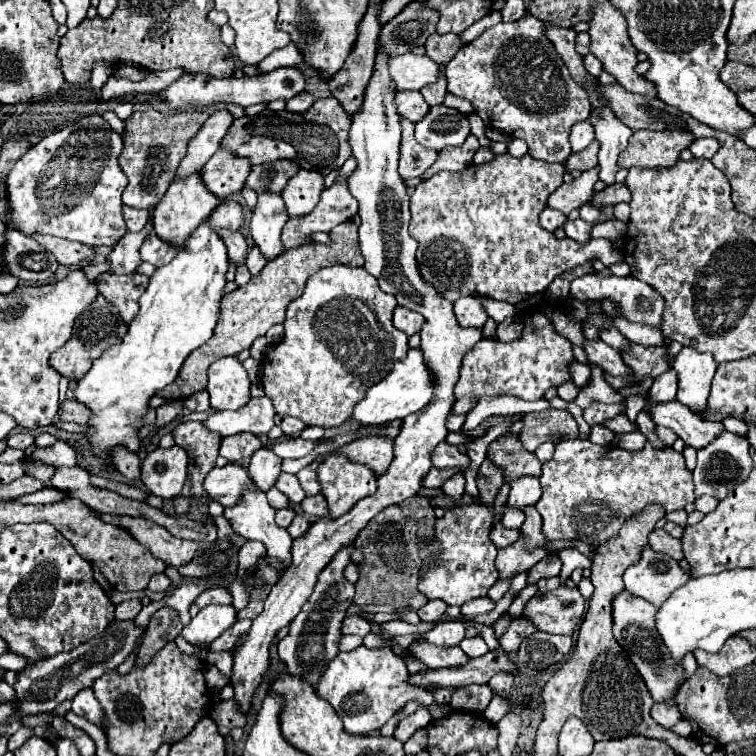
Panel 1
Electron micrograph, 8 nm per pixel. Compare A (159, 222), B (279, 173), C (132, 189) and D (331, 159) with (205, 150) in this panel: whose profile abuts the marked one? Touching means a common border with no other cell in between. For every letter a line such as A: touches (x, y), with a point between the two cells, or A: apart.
A: touches (187, 175)
B: apart
C: touches (187, 146)
D: touches (226, 133)

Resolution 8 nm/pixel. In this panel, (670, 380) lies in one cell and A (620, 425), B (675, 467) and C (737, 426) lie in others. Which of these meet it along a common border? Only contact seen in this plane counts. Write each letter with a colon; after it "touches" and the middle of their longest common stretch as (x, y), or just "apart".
A: apart
B: apart
C: apart

